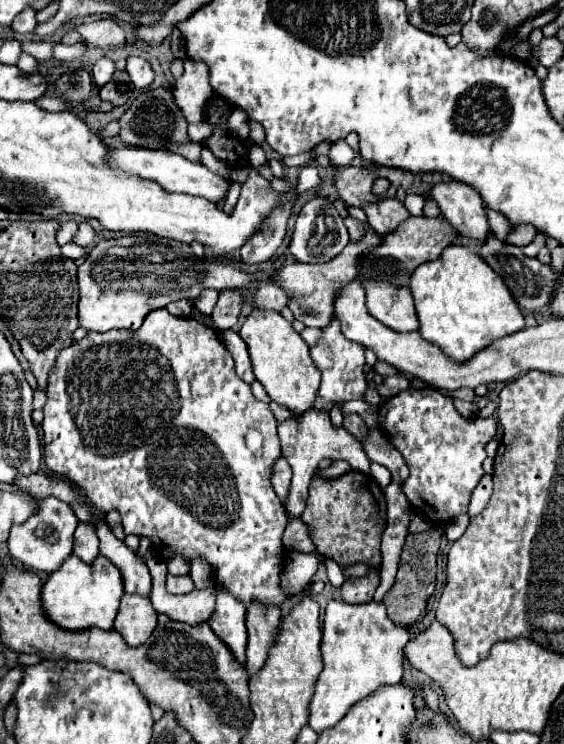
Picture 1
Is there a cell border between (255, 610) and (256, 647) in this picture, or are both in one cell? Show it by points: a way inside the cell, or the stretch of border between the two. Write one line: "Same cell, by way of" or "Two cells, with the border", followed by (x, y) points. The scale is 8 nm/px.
Same cell, by way of (263, 644)

